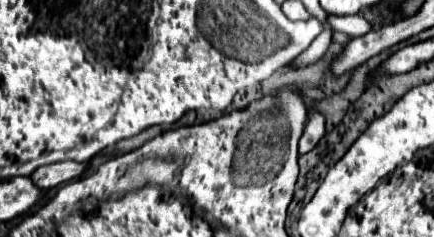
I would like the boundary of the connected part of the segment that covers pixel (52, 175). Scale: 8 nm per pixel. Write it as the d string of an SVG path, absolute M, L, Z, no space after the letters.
M67 160L67 162L61 162L61 164L41 166L31 176L33 176L33 182L37 182L37 186L41 186L43 190L49 190L49 188L53 188L57 184L79 178L87 168L89 168L89 162Z

